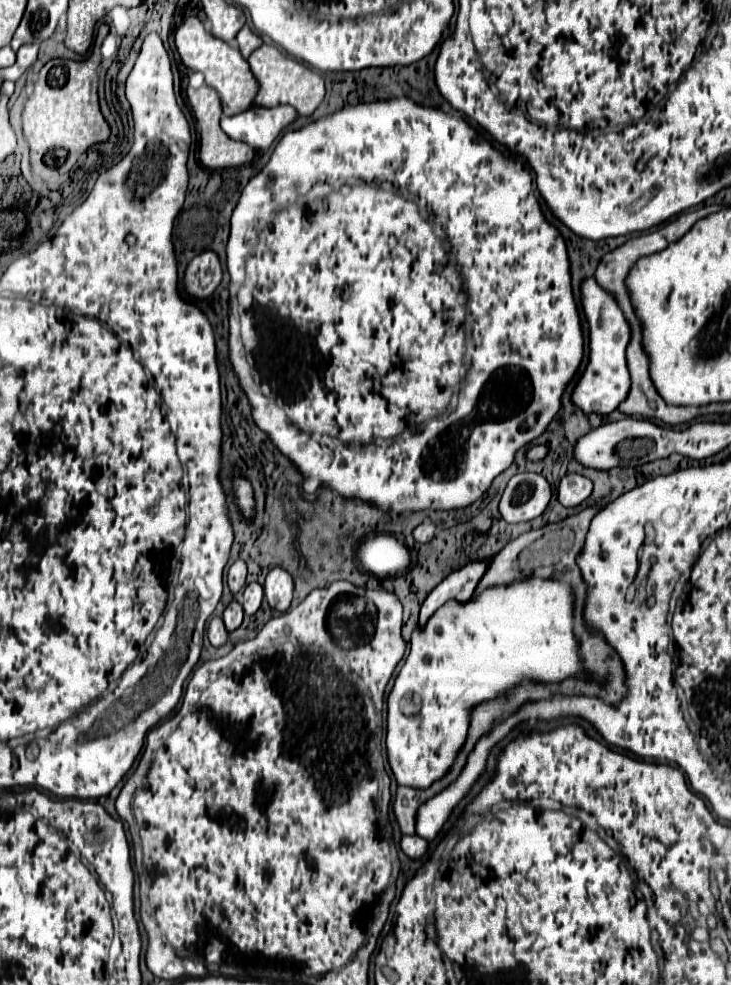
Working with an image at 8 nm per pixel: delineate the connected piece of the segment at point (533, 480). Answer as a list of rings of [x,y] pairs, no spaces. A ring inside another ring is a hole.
[[[519,473],[511,477],[499,503],[499,511],[507,523],[531,521],[547,509],[551,487],[539,473]]]

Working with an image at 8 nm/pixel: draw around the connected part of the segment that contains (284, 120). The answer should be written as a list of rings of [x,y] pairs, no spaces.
[[[291,105],[277,107],[249,107],[237,115],[223,115],[221,129],[235,141],[243,141],[253,149],[269,149],[273,141],[279,137],[283,127],[287,127],[297,117]]]

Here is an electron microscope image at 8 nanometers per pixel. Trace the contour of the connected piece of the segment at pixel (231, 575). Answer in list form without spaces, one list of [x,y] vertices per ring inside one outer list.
[[[235,561],[227,571],[227,585],[231,593],[239,593],[245,587],[245,577],[247,577],[245,561]]]

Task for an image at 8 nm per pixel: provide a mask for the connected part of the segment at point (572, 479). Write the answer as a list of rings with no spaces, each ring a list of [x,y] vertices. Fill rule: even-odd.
[[[567,473],[559,483],[559,503],[565,507],[577,507],[583,503],[593,491],[593,483],[579,475],[579,473]]]

